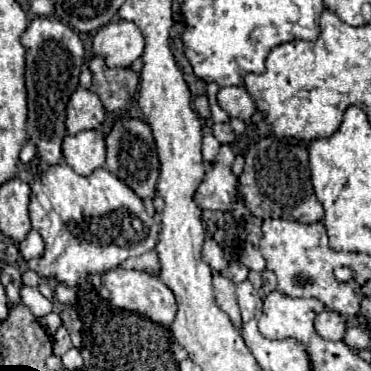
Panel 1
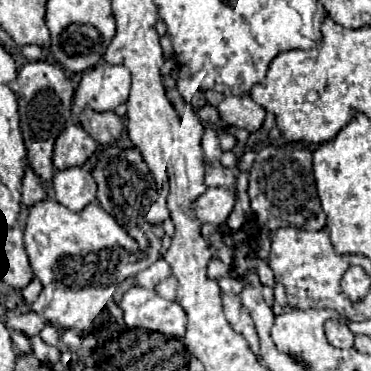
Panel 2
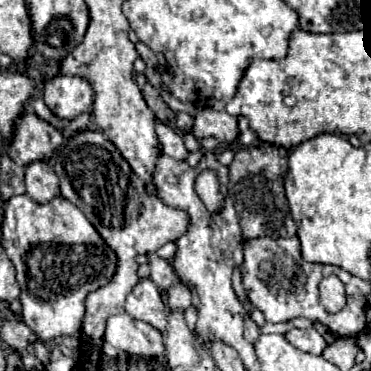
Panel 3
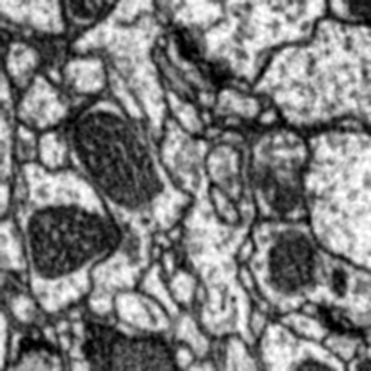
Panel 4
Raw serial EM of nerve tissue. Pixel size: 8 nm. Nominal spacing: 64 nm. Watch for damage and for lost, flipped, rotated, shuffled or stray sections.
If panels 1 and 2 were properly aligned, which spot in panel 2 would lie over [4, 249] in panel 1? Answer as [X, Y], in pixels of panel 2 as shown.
[5, 294]

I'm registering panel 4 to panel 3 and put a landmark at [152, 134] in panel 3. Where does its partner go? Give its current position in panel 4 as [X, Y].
[170, 112]

